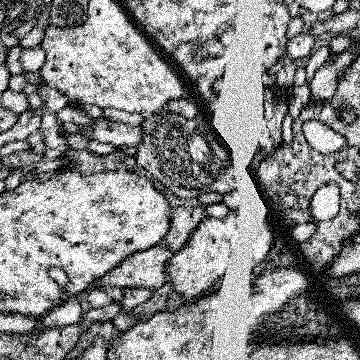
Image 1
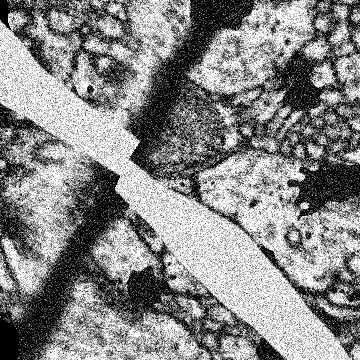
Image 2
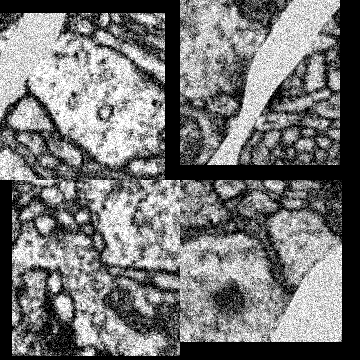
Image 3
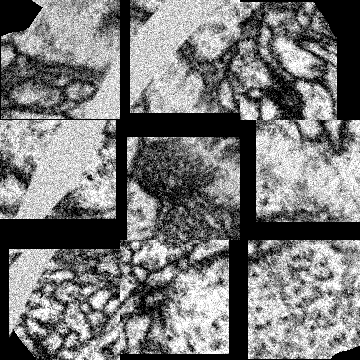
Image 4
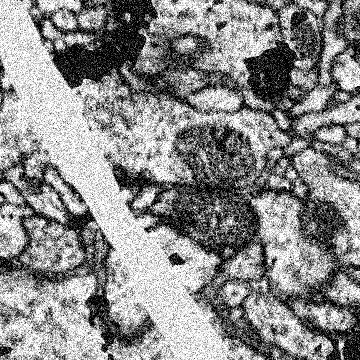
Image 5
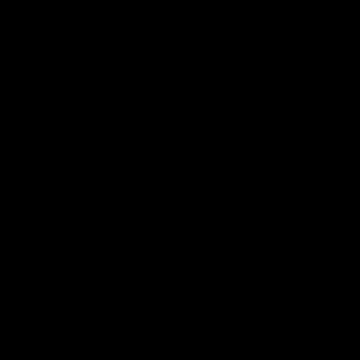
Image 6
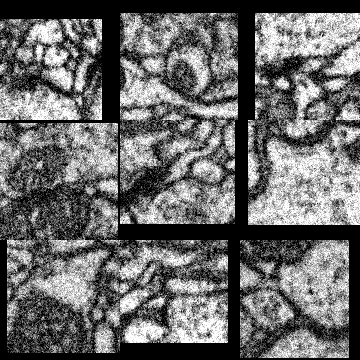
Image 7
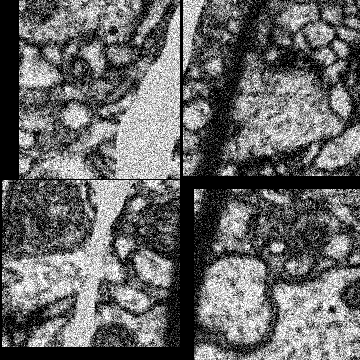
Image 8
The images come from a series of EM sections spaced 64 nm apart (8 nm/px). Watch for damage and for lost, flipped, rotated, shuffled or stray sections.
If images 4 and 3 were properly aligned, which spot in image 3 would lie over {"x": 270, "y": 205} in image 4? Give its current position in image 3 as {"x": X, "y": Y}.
{"x": 145, "y": 292}

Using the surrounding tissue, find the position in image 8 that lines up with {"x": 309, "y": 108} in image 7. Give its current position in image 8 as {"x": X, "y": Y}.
{"x": 302, "y": 223}

